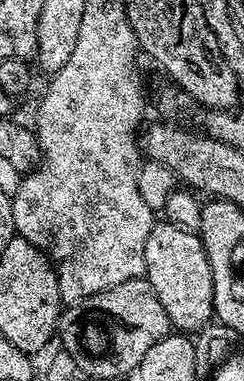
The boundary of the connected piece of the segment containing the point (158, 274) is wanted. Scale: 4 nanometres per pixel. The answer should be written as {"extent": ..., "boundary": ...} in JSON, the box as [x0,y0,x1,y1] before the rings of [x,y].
{"extent":[146,220,214,331],"boundary":[[[157,220],[150,231],[150,239],[146,239],[146,280],[154,287],[158,303],[166,307],[173,330],[199,331],[213,320],[214,279],[208,252],[196,233],[166,220]]]}

